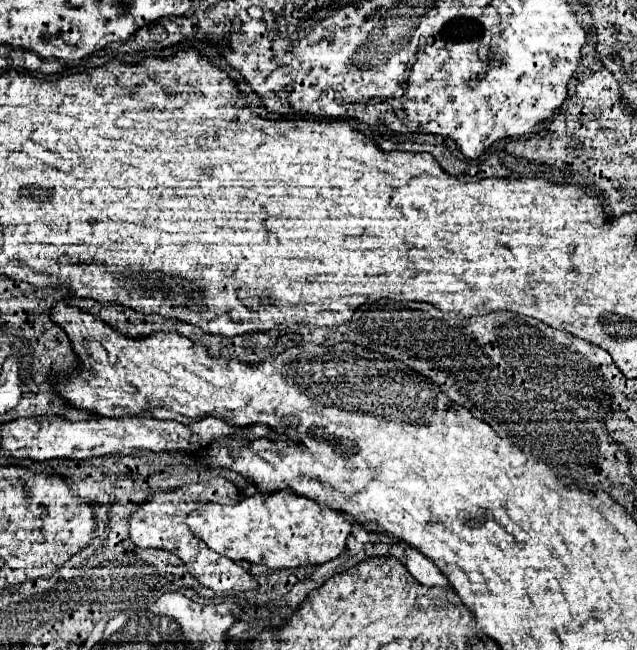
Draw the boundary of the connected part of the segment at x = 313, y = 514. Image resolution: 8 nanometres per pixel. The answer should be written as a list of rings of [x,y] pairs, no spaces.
[[[278,490],[272,494],[254,492],[252,496],[242,496],[232,506],[222,506],[216,502],[200,504],[198,510],[188,514],[186,524],[196,538],[206,542],[206,546],[216,550],[218,554],[222,554],[230,560],[264,564],[268,568],[296,568],[296,566],[324,564],[328,560],[334,560],[336,556],[340,556],[346,550],[346,540],[352,532],[352,524],[344,512],[322,508],[316,500],[298,496],[292,490]]]

